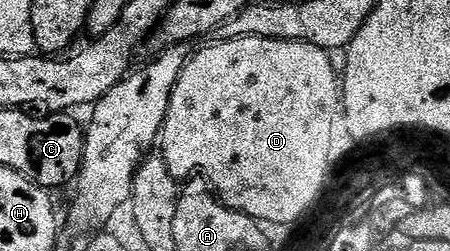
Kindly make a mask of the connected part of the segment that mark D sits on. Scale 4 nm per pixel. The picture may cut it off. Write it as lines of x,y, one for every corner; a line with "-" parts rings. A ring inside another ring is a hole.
234,38
224,42
215,40
212,43
212,46
207,46
196,54
194,51
188,57
177,84
171,90
169,108
161,131
161,156
176,180
187,180
192,176
202,175
211,183
212,191
219,201
237,212
248,214
263,224
295,222
318,200
319,193
327,182
327,169
331,166
331,137
335,134
335,118
337,122
337,115
341,110
341,82
333,72
328,51
308,42
276,38

